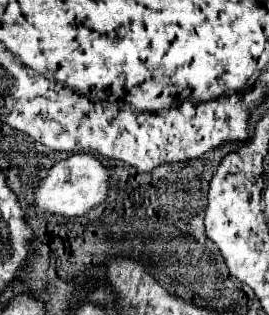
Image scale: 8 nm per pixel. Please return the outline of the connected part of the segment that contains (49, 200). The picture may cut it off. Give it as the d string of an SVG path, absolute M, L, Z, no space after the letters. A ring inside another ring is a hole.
M75 154L67 160L57 162L47 178L39 184L39 190L35 194L35 206L43 212L53 212L61 216L83 216L93 206L105 202L109 194L111 178L109 170L103 162L99 162L93 154Z

